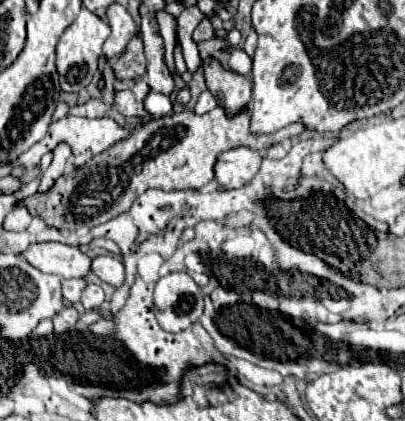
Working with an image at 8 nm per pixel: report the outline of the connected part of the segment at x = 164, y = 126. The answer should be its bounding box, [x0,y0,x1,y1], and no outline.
[25,106,305,232]

